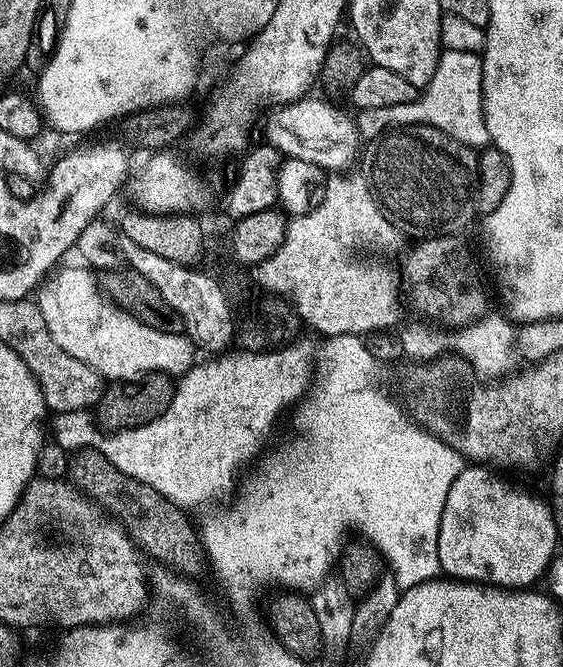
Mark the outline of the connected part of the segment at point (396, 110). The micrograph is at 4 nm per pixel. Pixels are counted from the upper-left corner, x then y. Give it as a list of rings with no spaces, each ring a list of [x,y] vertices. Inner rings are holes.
[[[443,49],[434,76],[415,99],[397,106],[361,108],[355,113],[357,137],[371,142],[385,131],[412,124],[432,125],[443,133],[448,131],[444,124],[480,124],[480,132],[489,132],[481,92],[483,65],[483,57],[479,53]]]

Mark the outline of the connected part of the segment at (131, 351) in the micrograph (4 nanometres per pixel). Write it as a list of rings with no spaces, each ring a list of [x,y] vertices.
[[[63,265],[55,269],[40,285],[36,292],[39,313],[46,322],[47,332],[62,347],[66,354],[85,362],[91,369],[110,382],[124,383],[137,380],[148,372],[162,372],[178,378],[189,371],[196,362],[196,347],[187,335],[164,334],[138,322],[128,312],[124,312],[101,293],[95,275],[84,266]]]

